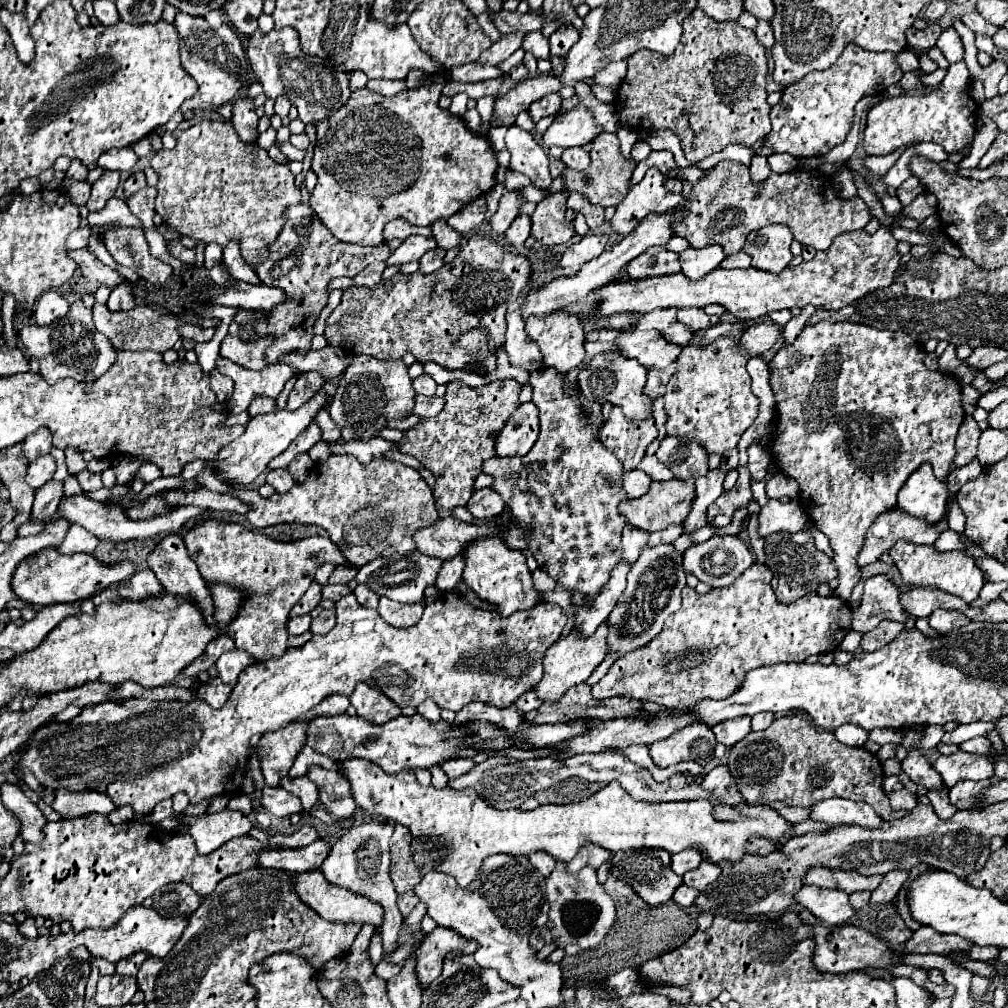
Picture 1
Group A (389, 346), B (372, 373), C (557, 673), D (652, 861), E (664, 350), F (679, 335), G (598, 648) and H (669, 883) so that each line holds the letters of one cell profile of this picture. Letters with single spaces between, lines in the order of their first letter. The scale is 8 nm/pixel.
A
B
C G
D H
E
F

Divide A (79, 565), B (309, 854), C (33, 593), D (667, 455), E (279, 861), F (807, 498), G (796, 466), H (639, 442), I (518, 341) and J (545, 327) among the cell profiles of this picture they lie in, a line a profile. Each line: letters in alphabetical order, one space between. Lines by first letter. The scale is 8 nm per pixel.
A C
B E
D
F G
H
I
J

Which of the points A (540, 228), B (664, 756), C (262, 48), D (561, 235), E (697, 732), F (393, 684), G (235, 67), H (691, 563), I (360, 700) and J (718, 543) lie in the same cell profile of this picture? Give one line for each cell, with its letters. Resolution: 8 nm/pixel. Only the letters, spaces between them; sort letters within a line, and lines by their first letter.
A D
B E
C
F
G
H J
I

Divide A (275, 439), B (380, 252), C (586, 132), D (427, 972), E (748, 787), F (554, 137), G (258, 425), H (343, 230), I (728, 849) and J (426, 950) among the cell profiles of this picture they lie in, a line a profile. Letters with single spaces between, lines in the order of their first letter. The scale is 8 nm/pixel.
A G
B
C F
D J
E
H
I

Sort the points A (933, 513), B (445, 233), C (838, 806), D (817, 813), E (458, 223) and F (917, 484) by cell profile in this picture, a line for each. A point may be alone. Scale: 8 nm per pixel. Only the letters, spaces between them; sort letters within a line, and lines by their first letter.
A F
B
C D
E

